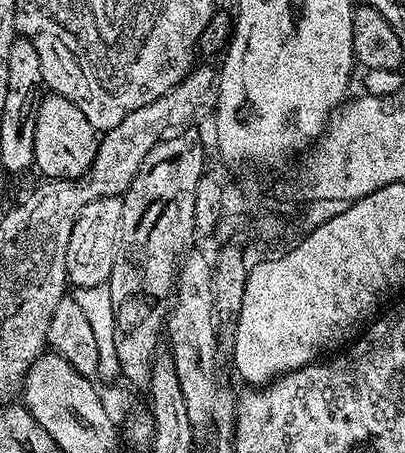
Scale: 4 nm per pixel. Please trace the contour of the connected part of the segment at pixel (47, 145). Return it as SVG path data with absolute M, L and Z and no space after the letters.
M54 93L47 95L38 102L34 114L34 166L50 180L77 180L86 173L97 154L97 130L69 99Z

